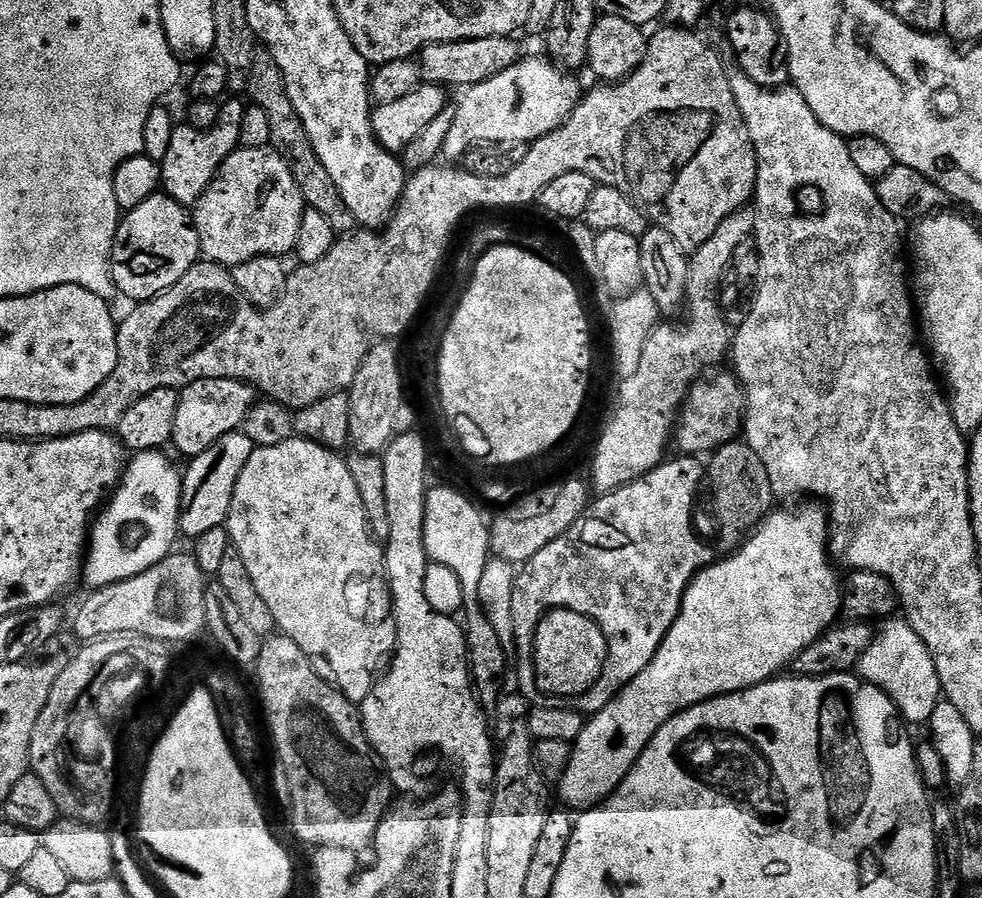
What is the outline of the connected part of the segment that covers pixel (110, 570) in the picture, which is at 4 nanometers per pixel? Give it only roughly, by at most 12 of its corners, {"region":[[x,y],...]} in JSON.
{"region":[[137,452],[90,528],[89,589],[173,551],[181,473]]}

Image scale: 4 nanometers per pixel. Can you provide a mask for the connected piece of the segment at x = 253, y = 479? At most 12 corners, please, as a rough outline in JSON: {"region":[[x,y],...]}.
{"region":[[253,447],[226,527],[277,629],[354,706],[393,655],[347,459]]}

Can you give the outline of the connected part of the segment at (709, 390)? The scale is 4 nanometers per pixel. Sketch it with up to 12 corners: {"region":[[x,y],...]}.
{"region":[[731,371],[688,389],[674,448],[703,457],[733,443],[744,389]]}

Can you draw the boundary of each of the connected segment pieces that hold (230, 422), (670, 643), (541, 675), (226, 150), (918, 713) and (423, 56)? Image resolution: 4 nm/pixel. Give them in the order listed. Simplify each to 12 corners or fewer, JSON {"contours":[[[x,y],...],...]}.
{"contours":[[[210,378],[180,392],[171,447],[202,454],[237,431],[251,384]],[[819,503],[692,579],[558,782],[604,803],[656,731],[765,684],[833,627]],[[555,608],[533,629],[535,689],[581,696],[601,676],[600,625]],[[245,101],[210,130],[186,122],[159,161],[163,195],[195,206],[240,147]],[[903,618],[885,619],[858,675],[909,725],[942,699],[934,658]],[[512,36],[438,42],[418,53],[426,84],[463,90],[522,58]]]}

